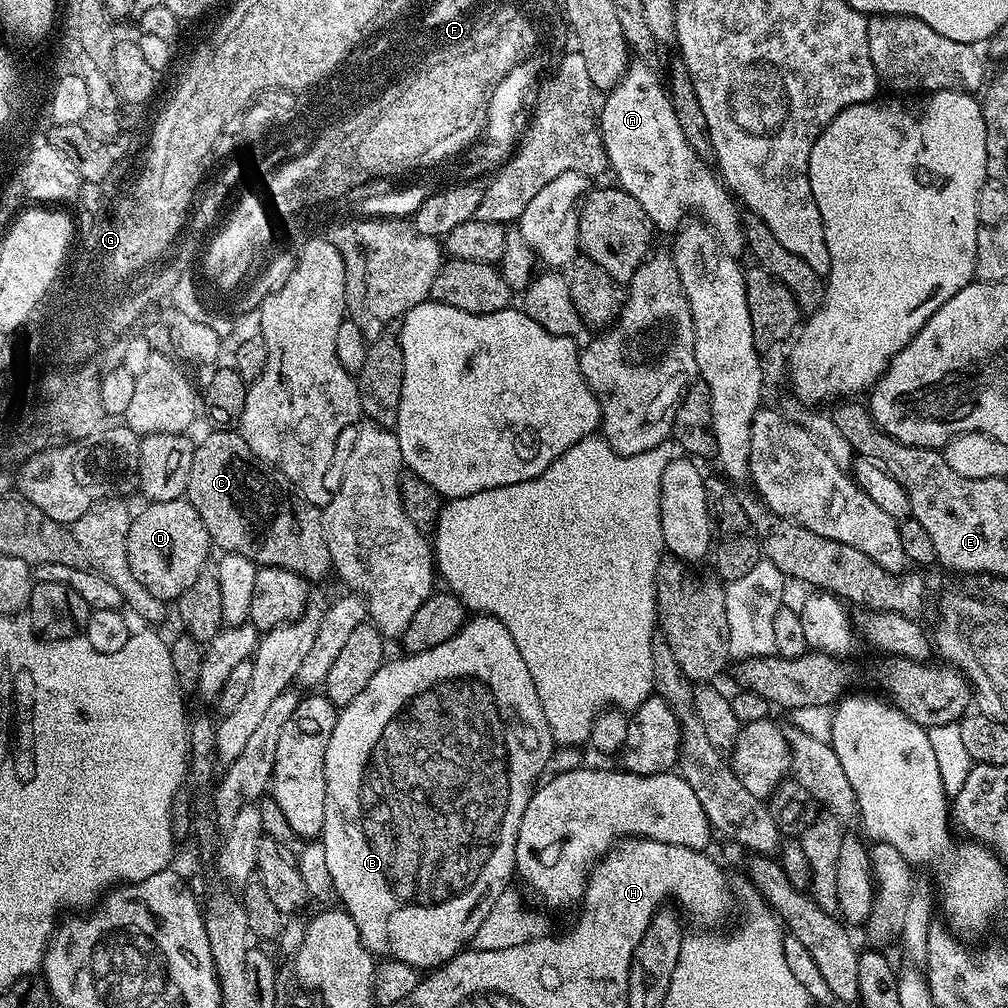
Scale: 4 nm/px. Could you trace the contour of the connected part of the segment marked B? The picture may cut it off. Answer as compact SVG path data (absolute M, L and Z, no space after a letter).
M487 614L473 615L460 629L460 632L454 634L454 638L442 642L442 646L434 646L425 652L413 652L403 658L405 660L389 659L381 664L378 674L374 674L374 678L370 678L370 682L366 682L366 690L362 690L362 694L358 694L358 698L354 698L354 702L350 702L346 707L339 709L334 734L330 734L330 746L326 746L326 758L324 759L326 818L324 819L322 843L326 850L326 867L330 870L330 878L332 879L331 891L340 895L341 902L339 901L339 903L342 905L343 911L348 913L348 917L352 919L354 926L358 926L358 934L365 946L368 947L369 952L377 958L391 958L398 962L406 962L417 970L435 970L441 964L445 964L452 959L456 953L465 951L471 945L474 934L478 934L478 926L482 926L482 921L486 918L486 914L490 914L494 902L498 902L498 898L511 885L508 883L511 882L512 876L514 880L518 826L522 822L522 814L526 814L526 806L530 802L532 793L536 791L542 777L545 775L543 772L547 770L548 763L549 766L553 763L554 741L538 693L534 688L534 681L530 678L530 672L526 668L526 663L522 660L522 655L518 654L518 646L514 642L514 638L510 638L510 630L506 630L506 626L502 626L502 622L498 618Z

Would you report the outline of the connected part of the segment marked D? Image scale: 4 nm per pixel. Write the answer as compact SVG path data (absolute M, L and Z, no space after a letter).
M187 499L152 502L132 517L128 531L126 550L130 570L154 598L165 602L175 602L183 592L193 591L204 572L208 551L214 545L198 510Z

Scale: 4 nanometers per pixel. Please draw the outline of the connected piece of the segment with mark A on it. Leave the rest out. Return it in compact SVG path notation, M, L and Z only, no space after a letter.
M640 58L629 63L624 77L603 97L604 109L601 107L598 112L600 140L608 155L611 175L616 175L615 183L646 210L653 229L675 233L685 223L688 208L693 208L700 212L696 213L699 219L716 233L725 252L743 253L744 225L733 193L714 172L712 177L708 169L711 167L694 154L686 134L682 134L682 126L678 126L678 118L674 118L671 95L664 84L660 85L651 66L644 63L648 62Z

